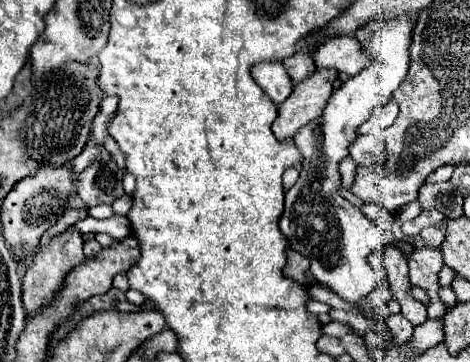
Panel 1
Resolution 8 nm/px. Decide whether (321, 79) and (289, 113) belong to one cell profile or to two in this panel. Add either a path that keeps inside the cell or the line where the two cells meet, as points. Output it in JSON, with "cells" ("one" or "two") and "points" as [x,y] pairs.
{"cells":"one","points":[[303,97]]}

